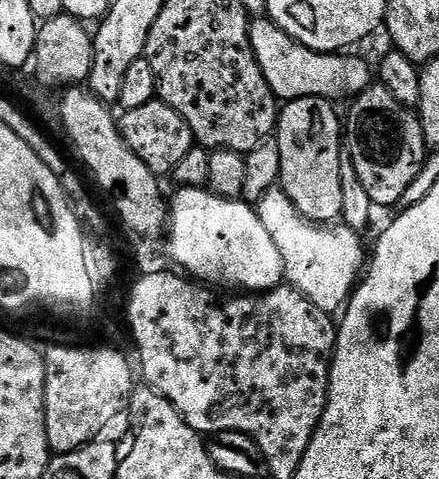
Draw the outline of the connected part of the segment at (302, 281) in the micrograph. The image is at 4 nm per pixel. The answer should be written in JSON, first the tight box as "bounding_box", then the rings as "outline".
{"bounding_box":[258,186,366,313],"outline":[[[279,186],[266,190],[258,211],[262,226],[266,226],[270,238],[274,238],[274,246],[278,246],[278,254],[282,254],[285,281],[310,298],[318,310],[339,313],[347,305],[366,268],[366,252],[364,256],[364,248],[360,245],[361,233],[308,220]]]}

